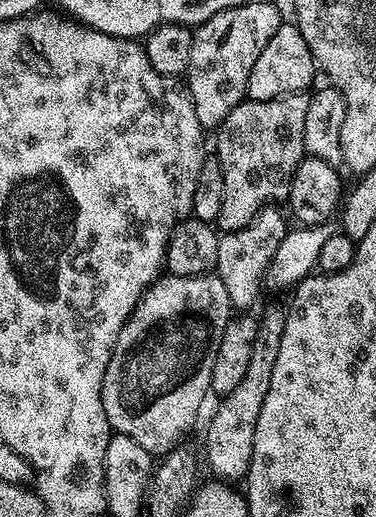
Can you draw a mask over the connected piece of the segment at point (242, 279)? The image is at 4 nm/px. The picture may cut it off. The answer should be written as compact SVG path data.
M272 206L263 208L247 228L220 236L218 262L214 272L220 277L222 286L226 286L226 294L230 296L233 309L252 310L248 308L255 306L260 296L260 287L266 284L268 263L274 258L282 238L290 231L289 225L284 225L283 214L274 209Z

